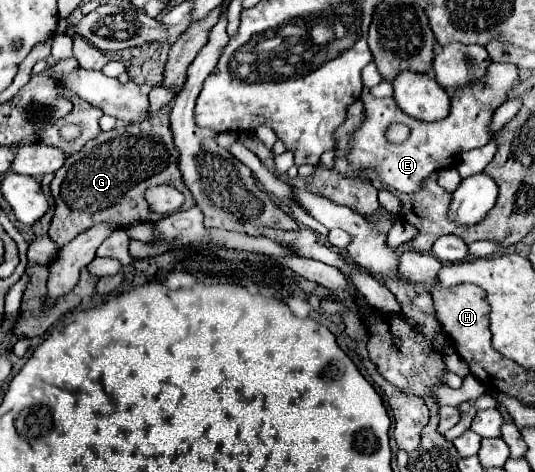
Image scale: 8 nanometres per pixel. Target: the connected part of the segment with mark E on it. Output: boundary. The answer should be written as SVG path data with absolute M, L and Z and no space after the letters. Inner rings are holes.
M492 63L488 67L488 75L484 77L484 81L478 81L472 87L458 89L458 93L452 97L450 115L436 123L412 119L406 113L402 113L402 109L394 103L394 99L376 99L364 89L360 99L364 99L366 119L350 135L350 149L346 153L346 159L354 169L374 169L378 179L390 189L402 193L418 191L422 187L420 183L430 173L448 167L458 167L462 161L460 157L462 153L482 147L492 139L488 129L490 119L496 107L500 107L500 103L506 101L506 95L516 81L518 81L518 67L514 63ZM392 123L404 123L410 127L408 139L400 145L394 145L386 139L386 129Z

